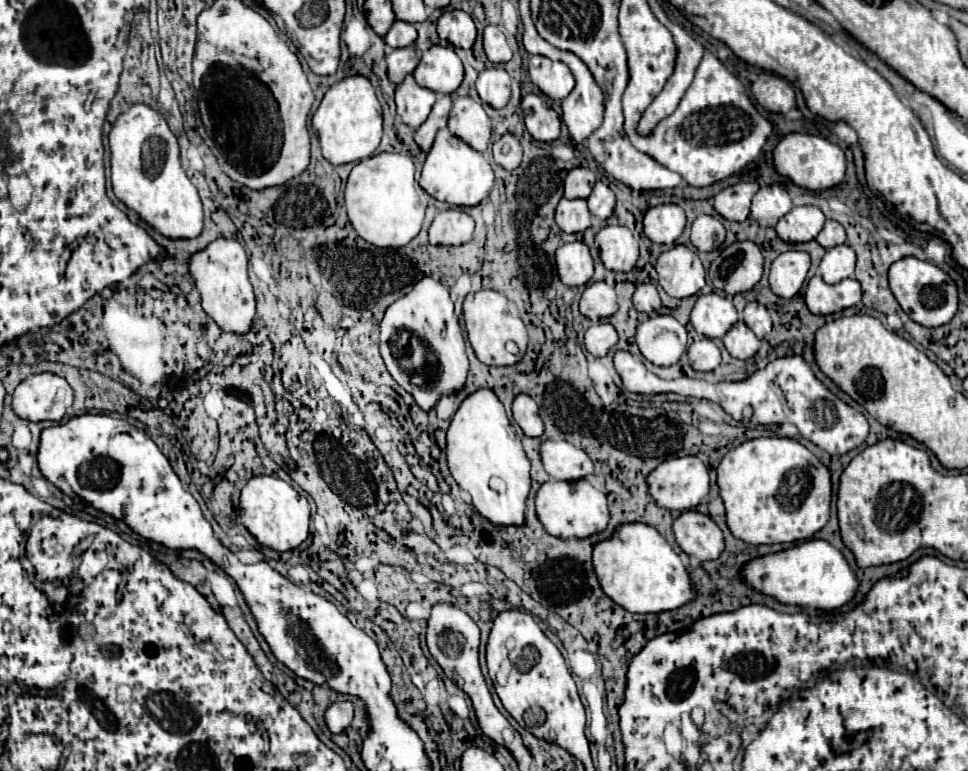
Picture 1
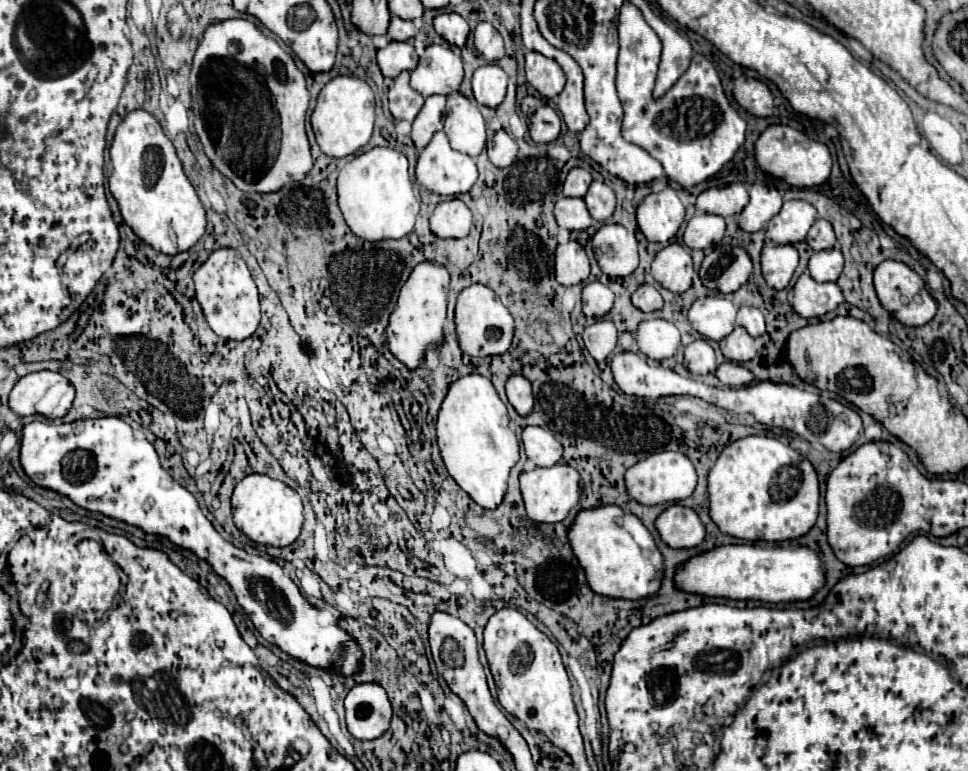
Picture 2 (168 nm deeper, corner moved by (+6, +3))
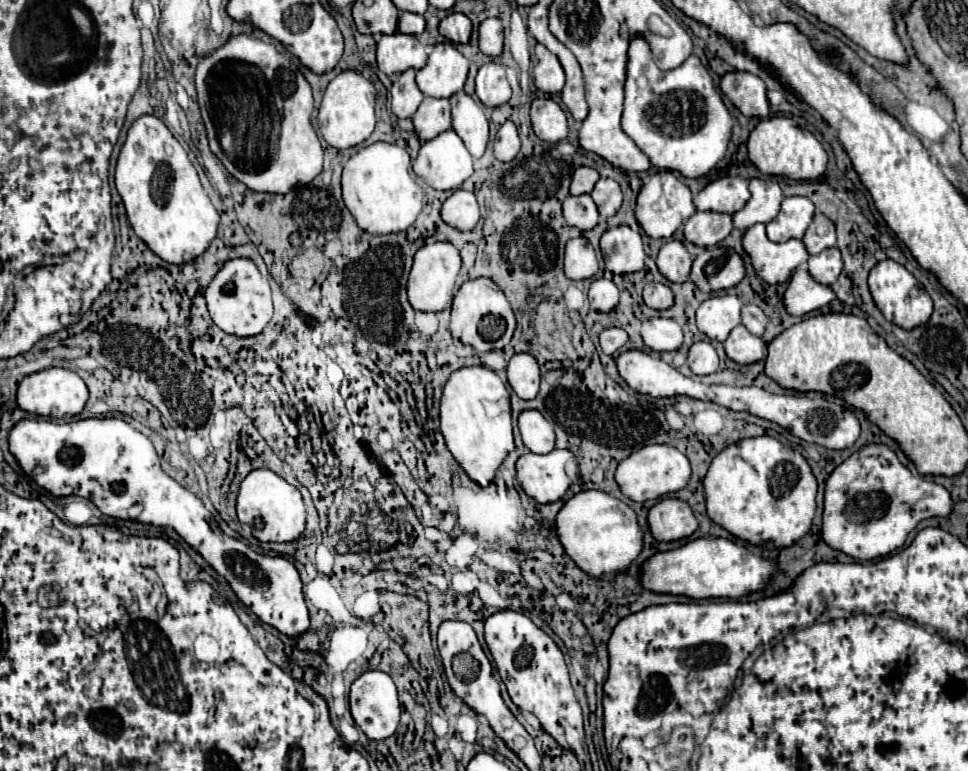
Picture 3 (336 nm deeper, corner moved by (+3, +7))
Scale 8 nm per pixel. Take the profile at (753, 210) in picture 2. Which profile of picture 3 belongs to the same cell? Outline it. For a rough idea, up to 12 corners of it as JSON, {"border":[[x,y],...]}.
{"border":[[752,179],[750,201],[732,215],[746,231],[772,221],[784,199],[776,179]]}

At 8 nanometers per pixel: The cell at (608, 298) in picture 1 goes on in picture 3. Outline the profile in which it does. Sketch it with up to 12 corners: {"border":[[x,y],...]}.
{"border":[[614,281],[590,285],[590,309],[612,311],[618,305]]}

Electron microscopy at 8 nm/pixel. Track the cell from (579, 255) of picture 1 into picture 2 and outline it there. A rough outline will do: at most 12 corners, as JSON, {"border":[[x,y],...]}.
{"border":[[577,241],[555,251],[555,277],[577,285],[589,277],[589,259]]}

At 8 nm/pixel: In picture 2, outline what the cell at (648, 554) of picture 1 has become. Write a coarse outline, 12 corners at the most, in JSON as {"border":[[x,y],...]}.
{"border":[[617,505],[581,511],[569,541],[595,593],[659,593],[653,535]]}

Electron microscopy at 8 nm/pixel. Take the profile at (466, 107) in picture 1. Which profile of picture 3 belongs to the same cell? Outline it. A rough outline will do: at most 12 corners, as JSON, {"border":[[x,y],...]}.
{"border":[[464,91],[452,95],[452,129],[472,157],[488,145],[488,119]]}

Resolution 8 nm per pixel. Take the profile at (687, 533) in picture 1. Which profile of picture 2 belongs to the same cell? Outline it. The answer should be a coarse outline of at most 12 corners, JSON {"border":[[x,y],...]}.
{"border":[[671,505],[655,521],[661,539],[673,549],[703,543],[699,515]]}

